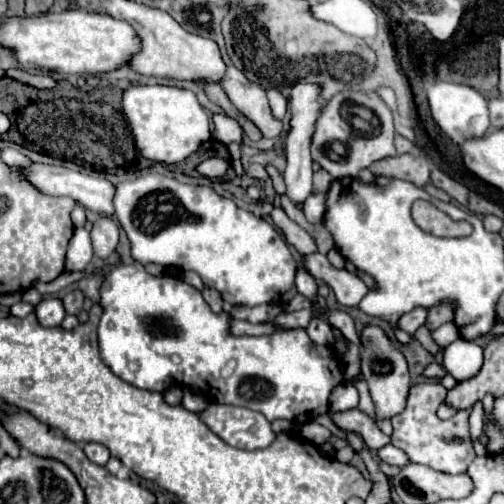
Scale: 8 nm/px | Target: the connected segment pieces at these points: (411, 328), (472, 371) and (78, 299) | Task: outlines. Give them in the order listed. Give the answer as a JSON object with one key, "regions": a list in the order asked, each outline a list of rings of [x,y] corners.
{"regions":[[[[414,308],[412,312],[408,312],[408,314],[404,314],[404,316],[400,318],[398,326],[400,326],[402,330],[406,330],[408,334],[414,334],[420,326],[424,326],[426,316],[428,316],[428,308]]],[[[458,338],[444,348],[442,366],[446,368],[446,372],[452,378],[456,378],[456,382],[462,382],[462,380],[468,380],[478,374],[482,360],[484,360],[484,356],[482,356],[480,344],[476,344],[472,340]]],[[[74,290],[74,292],[66,294],[62,302],[64,302],[64,310],[66,310],[66,314],[80,314],[80,310],[82,310],[82,302],[84,302],[84,294],[78,292],[78,290]]]]}

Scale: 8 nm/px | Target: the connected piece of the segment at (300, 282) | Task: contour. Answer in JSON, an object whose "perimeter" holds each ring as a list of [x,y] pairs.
{"perimeter":[[[298,268],[296,270],[296,288],[298,288],[300,294],[304,294],[306,298],[310,298],[312,302],[318,302],[318,298],[316,298],[318,286],[316,286],[314,278],[304,268]]]}

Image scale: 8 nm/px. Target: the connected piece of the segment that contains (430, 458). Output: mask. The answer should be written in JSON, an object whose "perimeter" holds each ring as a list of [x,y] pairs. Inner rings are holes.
{"perimeter":[[[418,382],[408,392],[408,402],[404,412],[396,414],[392,418],[392,444],[400,450],[404,450],[410,458],[410,462],[426,464],[438,472],[446,474],[462,474],[470,466],[470,462],[476,458],[472,444],[468,442],[470,436],[470,424],[468,424],[468,410],[458,412],[458,416],[452,416],[450,420],[440,420],[436,410],[446,398],[446,388],[438,382]],[[456,438],[464,438],[464,442],[456,442]]]}

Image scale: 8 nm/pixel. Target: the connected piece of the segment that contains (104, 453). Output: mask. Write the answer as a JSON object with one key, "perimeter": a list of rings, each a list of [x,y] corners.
{"perimeter":[[[88,442],[88,444],[84,444],[82,450],[88,456],[88,460],[92,460],[94,464],[100,464],[100,466],[104,466],[110,458],[108,448],[104,444],[98,444],[98,442]]]}

